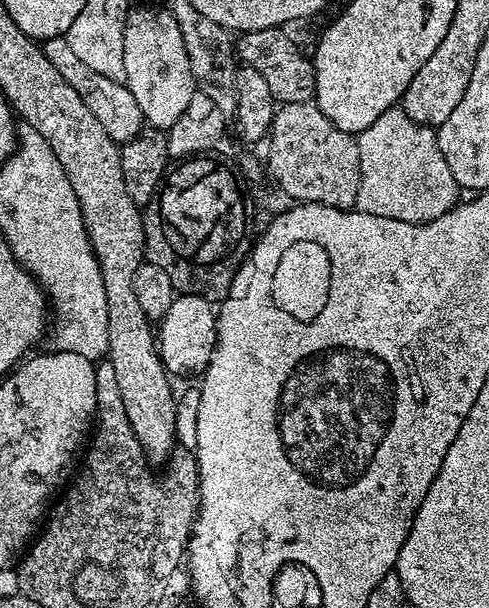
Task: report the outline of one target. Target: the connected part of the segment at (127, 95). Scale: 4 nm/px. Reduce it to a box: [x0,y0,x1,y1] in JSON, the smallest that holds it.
[43,36,147,145]

